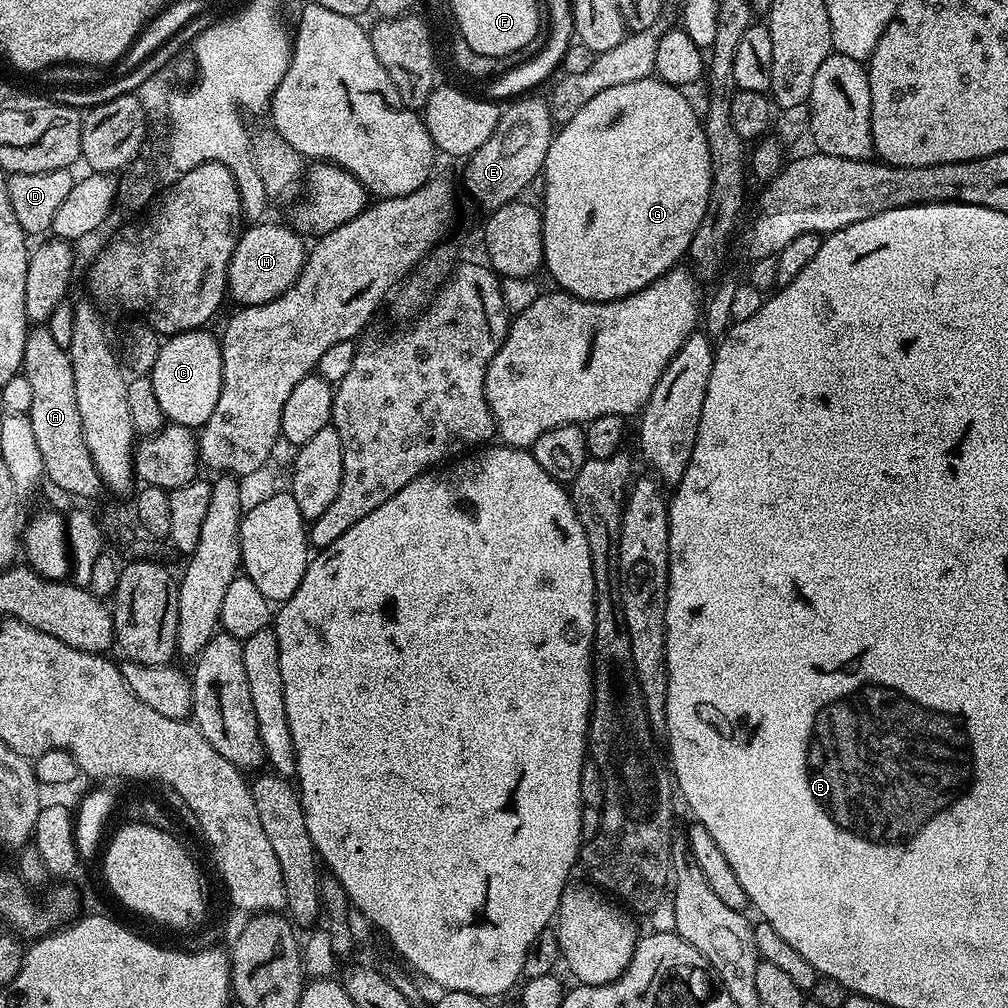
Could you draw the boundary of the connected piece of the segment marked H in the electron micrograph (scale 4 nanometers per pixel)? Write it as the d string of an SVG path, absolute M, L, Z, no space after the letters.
M253 223L251 226L245 227L239 233L234 246L234 254L230 258L230 266L228 267L228 292L231 299L233 296L237 300L237 305L265 304L274 298L278 298L287 288L291 288L296 283L300 271L304 269L306 244L300 233L287 223L284 223L285 225L268 223Z

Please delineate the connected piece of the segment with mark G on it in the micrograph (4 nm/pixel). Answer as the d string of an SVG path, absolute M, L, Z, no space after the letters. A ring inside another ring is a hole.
M649 78L638 82L626 82L626 86L610 86L602 94L594 94L570 122L559 125L553 135L552 145L544 159L542 181L544 180L544 208L542 207L542 242L544 243L543 267L548 268L557 289L569 292L583 300L617 300L634 294L659 276L664 276L671 268L677 267L685 259L690 242L706 214L712 185L712 163L710 146L706 142L702 116L692 109L692 104L683 96L681 89L659 78Z

